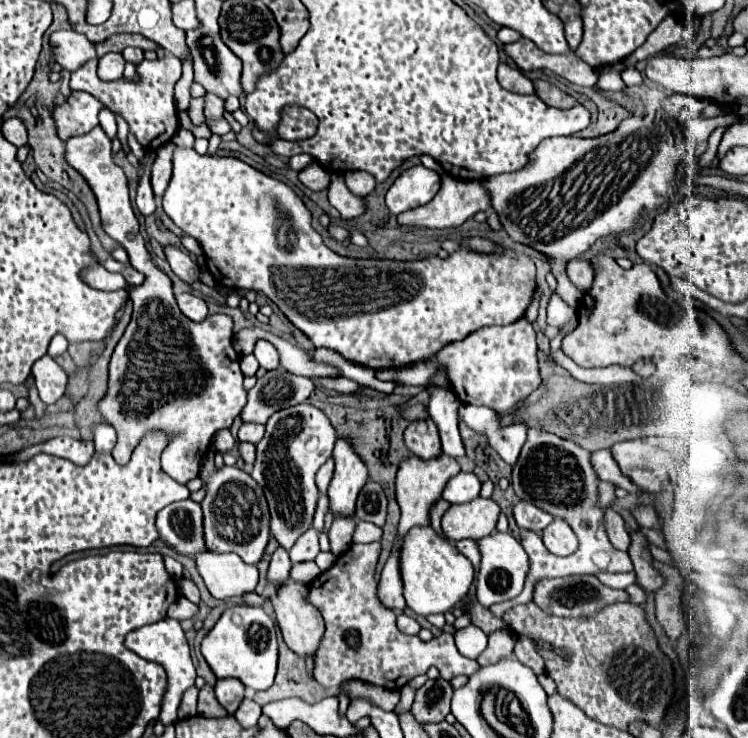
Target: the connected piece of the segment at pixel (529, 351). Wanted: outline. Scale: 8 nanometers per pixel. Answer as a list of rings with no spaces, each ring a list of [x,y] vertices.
[[[520,318],[510,326],[482,328],[464,338],[462,342],[452,342],[428,364],[424,362],[418,366],[404,366],[400,370],[376,370],[376,378],[398,380],[412,386],[426,386],[436,372],[436,364],[442,364],[448,370],[452,390],[462,404],[486,406],[496,412],[506,412],[514,408],[520,400],[530,396],[542,380],[538,372],[536,330],[530,322],[526,322],[526,318]]]

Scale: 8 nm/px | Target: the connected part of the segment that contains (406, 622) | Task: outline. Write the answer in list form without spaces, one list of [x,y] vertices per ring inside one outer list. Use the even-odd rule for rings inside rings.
[[[400,614],[400,616],[398,616],[398,628],[400,628],[404,634],[418,634],[418,632],[420,632],[420,624],[418,624],[414,618],[406,616],[406,614]]]

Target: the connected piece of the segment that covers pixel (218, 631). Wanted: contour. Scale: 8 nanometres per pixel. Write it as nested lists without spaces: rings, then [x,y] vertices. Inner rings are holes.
[[[252,606],[228,608],[214,624],[214,628],[204,636],[200,652],[218,680],[238,678],[246,688],[252,688],[256,692],[268,690],[274,684],[276,662],[278,662],[276,630],[274,622],[262,608],[252,608]]]

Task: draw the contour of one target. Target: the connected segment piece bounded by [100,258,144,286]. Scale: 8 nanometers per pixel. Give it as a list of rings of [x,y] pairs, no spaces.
[[[108,258],[106,262],[100,262],[100,264],[102,264],[102,266],[106,266],[108,270],[112,270],[112,272],[118,272],[118,274],[122,274],[122,276],[126,278],[128,286],[140,286],[140,284],[144,282],[144,276],[142,276],[138,270],[134,270],[130,264],[116,262],[114,258]]]

